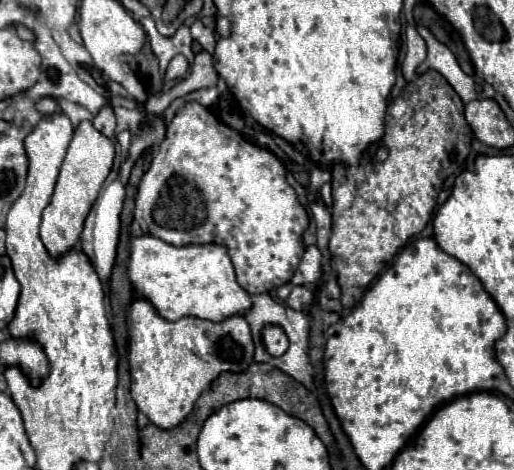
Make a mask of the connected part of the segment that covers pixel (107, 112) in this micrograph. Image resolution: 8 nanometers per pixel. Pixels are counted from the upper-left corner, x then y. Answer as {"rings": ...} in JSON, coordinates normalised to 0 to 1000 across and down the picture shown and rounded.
{"rings":[[[204,223],[204,228],[196,228],[196,236],[185,245],[185,253],[181,253],[181,266],[196,279],[196,283],[204,283],[212,296],[220,296],[224,291],[224,249],[220,249],[220,232],[212,228],[212,223]]]}

